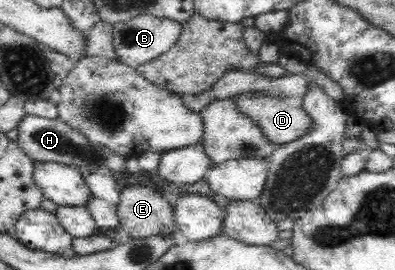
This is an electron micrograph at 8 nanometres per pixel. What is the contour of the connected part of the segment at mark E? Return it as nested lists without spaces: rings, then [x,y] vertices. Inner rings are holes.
[[[133,184],[121,188],[119,204],[117,204],[117,218],[119,228],[127,230],[132,239],[167,235],[175,231],[174,209],[170,196],[145,185]]]

